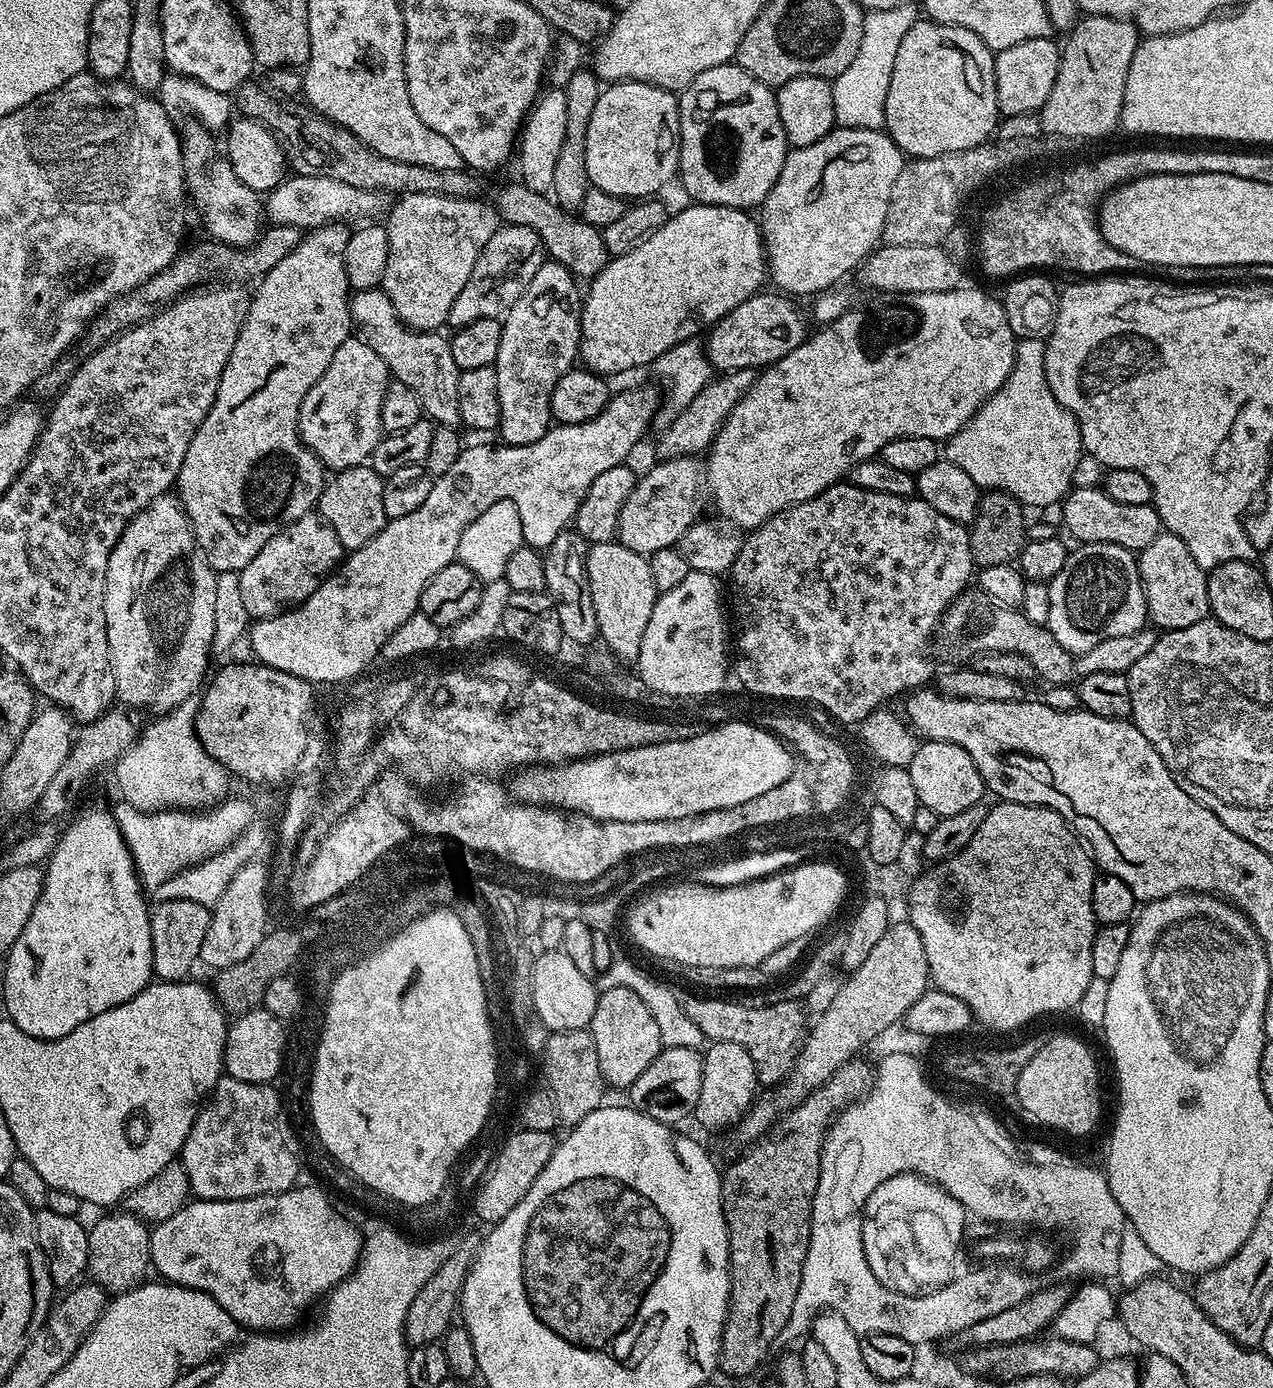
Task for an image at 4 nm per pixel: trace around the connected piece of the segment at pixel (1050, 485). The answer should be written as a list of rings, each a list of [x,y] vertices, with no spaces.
[[[1020,340],[1016,345],[1016,361],[1006,378],[1006,382],[994,395],[984,401],[975,414],[946,441],[946,459],[962,466],[970,478],[982,490],[1004,492],[1020,501],[1025,509],[1039,510],[1059,504],[1073,487],[1074,470],[1080,457],[1085,455],[1084,443],[1078,422],[1070,410],[1066,410],[1054,398],[1046,382],[1045,341]]]

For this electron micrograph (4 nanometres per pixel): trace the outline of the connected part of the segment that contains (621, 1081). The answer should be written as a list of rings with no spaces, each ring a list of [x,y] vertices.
[[[626,986],[606,988],[597,995],[590,1031],[598,1050],[598,1066],[609,1089],[631,1088],[634,1082],[638,1082],[642,1070],[646,1070],[646,1066],[658,1058],[662,1047],[654,1014],[650,1014],[646,1002],[642,1002],[642,998],[638,998],[638,994]]]

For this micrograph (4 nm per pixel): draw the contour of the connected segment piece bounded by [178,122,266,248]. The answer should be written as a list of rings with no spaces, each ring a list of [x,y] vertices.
[[[188,122],[183,129],[179,129],[180,149],[182,150],[182,158],[184,159],[184,182],[186,185],[187,195],[196,203],[196,208],[200,211],[200,220],[204,223],[204,228],[209,232],[213,241],[229,244],[231,248],[249,248],[255,244],[262,235],[262,227],[260,223],[265,223],[266,213],[262,203],[261,193],[254,191],[250,186],[246,186],[246,182],[242,182],[242,178],[238,178],[234,174],[231,164],[227,159],[212,160],[216,156],[216,144],[213,133],[209,132],[203,124],[199,122]]]

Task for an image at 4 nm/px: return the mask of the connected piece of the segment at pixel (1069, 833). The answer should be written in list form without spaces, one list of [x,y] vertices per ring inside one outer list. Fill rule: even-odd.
[[[996,802],[995,805],[993,803],[986,814],[986,822],[978,826],[978,834],[970,838],[968,845],[949,860],[942,860],[925,867],[908,892],[907,923],[912,924],[914,930],[918,930],[918,938],[922,938],[931,983],[940,991],[952,994],[954,998],[962,998],[962,1002],[970,1006],[973,1017],[996,1032],[1012,1032],[1015,1028],[1038,1019],[1039,1016],[1048,1016],[1051,1012],[1064,1012],[1067,1008],[1075,1009],[1079,1005],[1082,994],[1086,994],[1086,986],[1090,986],[1094,978],[1090,957],[1094,946],[1094,934],[1098,927],[1092,905],[1092,891],[1097,875],[1097,869],[1087,847],[1054,810],[1038,804]]]

